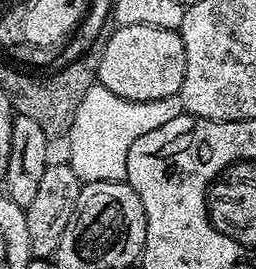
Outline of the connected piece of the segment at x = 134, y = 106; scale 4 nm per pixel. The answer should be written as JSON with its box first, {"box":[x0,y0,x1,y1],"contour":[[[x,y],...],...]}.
{"box":[66,82,184,184],"contour":[[[99,82],[93,83],[83,95],[82,102],[75,111],[74,122],[66,134],[68,165],[84,184],[100,180],[125,181],[126,158],[129,157],[130,146],[144,134],[164,126],[184,113],[178,94],[151,102],[130,102],[128,99],[118,98]]]}

